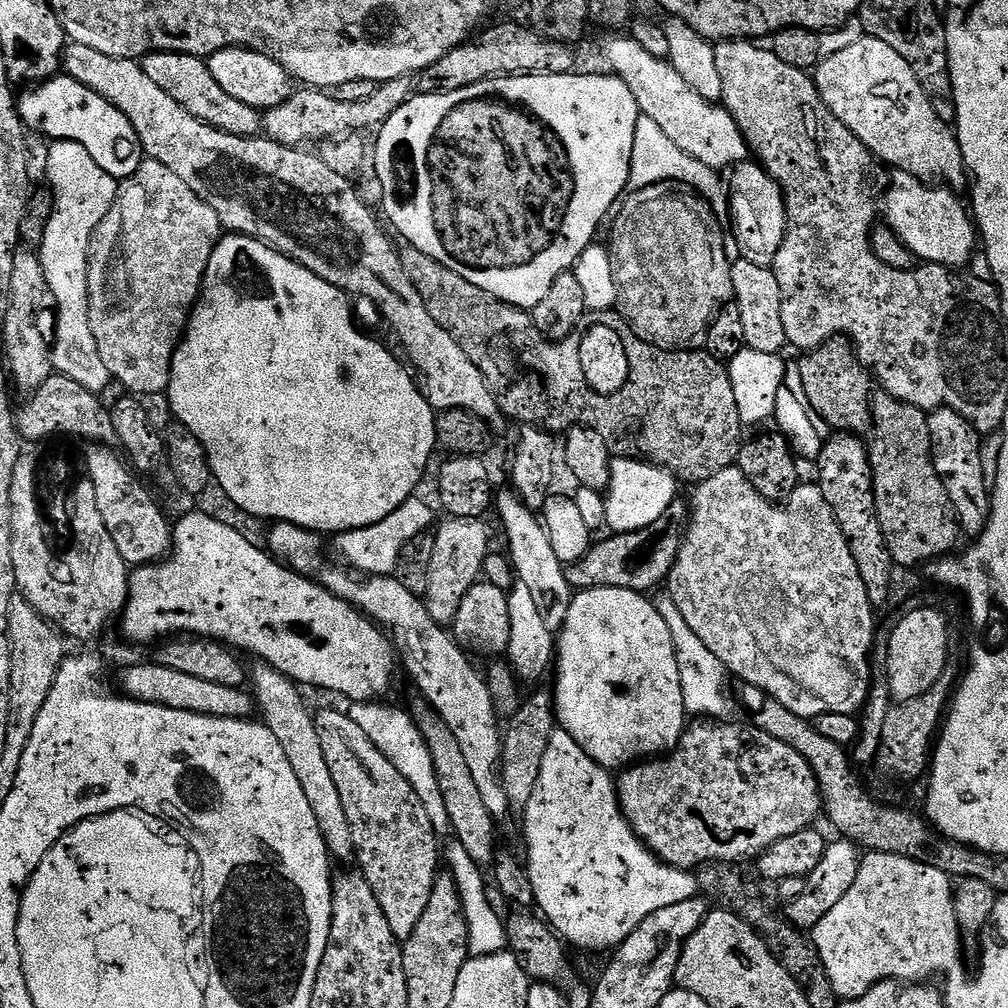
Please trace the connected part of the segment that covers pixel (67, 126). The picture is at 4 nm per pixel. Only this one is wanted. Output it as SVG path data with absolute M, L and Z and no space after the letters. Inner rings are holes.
M57 74L50 80L29 87L25 92L28 93L19 97L18 107L29 133L45 132L49 141L69 140L86 146L90 158L94 158L94 162L98 162L98 166L102 166L102 170L106 170L106 174L118 182L132 176L146 159L144 147L130 118L126 118L118 106L102 98L102 94L90 90L90 86L66 74Z

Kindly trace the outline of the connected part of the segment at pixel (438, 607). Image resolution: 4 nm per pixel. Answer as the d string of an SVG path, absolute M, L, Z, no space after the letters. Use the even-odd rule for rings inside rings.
M445 519L440 529L435 529L434 558L430 558L430 574L426 594L422 597L430 618L445 626L452 626L458 608L466 597L467 591L475 586L484 572L484 560L490 553L488 547L488 528L483 519L458 520Z

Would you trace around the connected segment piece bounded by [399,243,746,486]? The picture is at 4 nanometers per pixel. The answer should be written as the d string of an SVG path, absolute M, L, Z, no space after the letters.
M405 243L403 247L399 249L402 270L414 282L414 290L418 290L418 298L430 310L430 318L482 370L482 378L509 421L521 420L521 425L553 434L567 434L577 426L598 430L613 457L642 460L664 468L689 486L714 478L714 474L722 474L722 470L739 461L746 425L738 414L738 402L734 402L734 386L727 367L708 351L654 348L636 337L616 310L588 312L565 340L553 342L540 333L525 309L499 300L474 286L474 282L466 282L462 274L454 274L442 262L434 262L430 254L422 254L413 244Z

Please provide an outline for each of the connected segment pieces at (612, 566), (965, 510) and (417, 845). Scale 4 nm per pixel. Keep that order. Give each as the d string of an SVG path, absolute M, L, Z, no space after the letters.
M678 498L668 507L666 514L662 514L662 518L658 518L658 522L654 522L637 532L617 532L608 534L605 540L597 539L592 547L588 549L588 552L582 554L582 558L578 558L578 562L565 567L564 573L570 582L570 586L576 592L590 591L595 588L617 588L618 590L643 594L651 593L651 588L656 588L659 584L661 587L667 581L668 575L674 570L674 562L678 558L680 547L684 541L684 534L688 530L689 515L689 501Z
M934 408L928 412L932 461L950 494L956 521L965 537L975 538L983 532L992 513L992 498L982 474L982 436L962 414L949 408Z
M317 711L315 717L326 763L342 797L350 834L354 834L355 863L366 882L370 882L370 890L374 890L374 898L378 898L378 906L382 906L382 914L386 914L396 939L409 940L426 906L430 906L430 892L442 868L441 841L414 787L374 746L365 731L351 721L347 711Z

